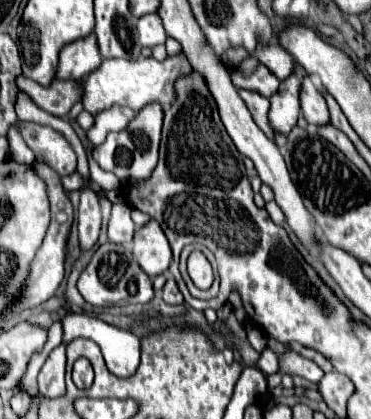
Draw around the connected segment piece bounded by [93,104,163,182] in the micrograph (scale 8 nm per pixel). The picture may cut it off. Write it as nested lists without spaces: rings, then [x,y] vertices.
[[[159,104],[145,106],[137,118],[131,122],[127,132],[111,132],[107,140],[93,150],[93,158],[103,170],[113,172],[117,178],[135,176],[139,180],[149,180],[153,174],[153,168],[159,160],[159,142],[161,142],[161,124],[163,124],[163,112]]]

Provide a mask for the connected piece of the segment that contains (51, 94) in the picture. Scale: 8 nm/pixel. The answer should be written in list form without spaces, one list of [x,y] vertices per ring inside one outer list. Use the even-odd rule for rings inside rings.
[[[17,76],[19,90],[27,92],[31,100],[53,116],[67,116],[75,102],[83,96],[83,86],[79,80],[55,80],[51,86],[41,86],[25,76]]]

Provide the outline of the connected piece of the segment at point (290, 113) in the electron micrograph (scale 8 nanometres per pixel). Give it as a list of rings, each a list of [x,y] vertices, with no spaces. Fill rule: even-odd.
[[[295,72],[281,82],[275,96],[271,96],[271,110],[269,110],[269,124],[275,132],[289,134],[297,124],[301,112],[301,100],[297,96],[297,88],[301,88],[301,76]]]

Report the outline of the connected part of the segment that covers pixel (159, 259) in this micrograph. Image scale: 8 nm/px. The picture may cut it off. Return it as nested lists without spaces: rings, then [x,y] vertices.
[[[155,220],[135,230],[133,256],[149,278],[167,272],[171,264],[171,248],[167,236],[163,236],[163,230]]]

